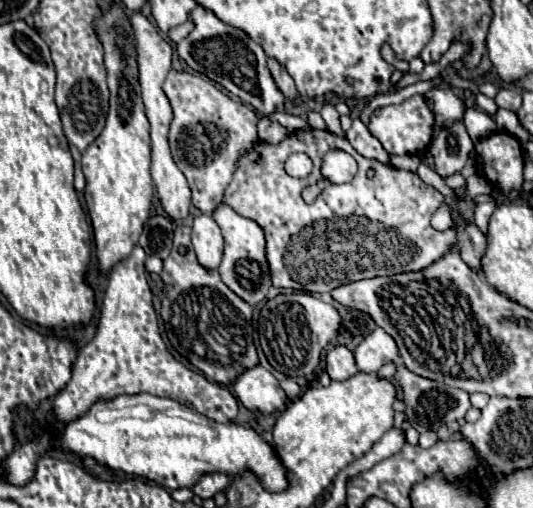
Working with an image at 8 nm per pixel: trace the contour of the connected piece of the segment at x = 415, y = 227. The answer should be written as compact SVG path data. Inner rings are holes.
M326 129L292 131L278 145L256 141L238 157L224 203L262 227L272 285L306 293L330 293L340 285L360 279L420 271L456 243L454 229L438 233L430 225L432 213L444 205L444 197L434 187L426 185L412 171L362 157L344 137ZM334 149L350 153L358 163L358 173L350 183L328 185L316 203L306 205L300 193L306 185L324 179L320 171L322 157ZM298 151L304 151L314 163L306 179L292 179L284 171L286 157ZM368 169L376 171L374 179L366 177Z

